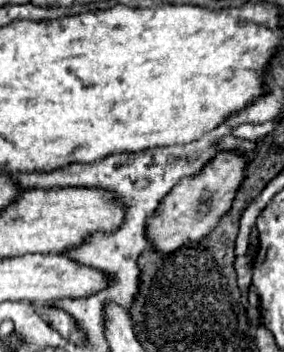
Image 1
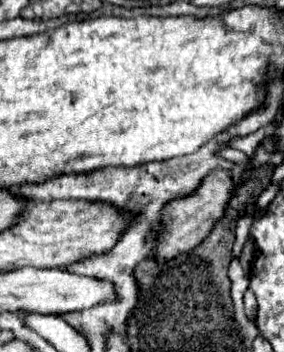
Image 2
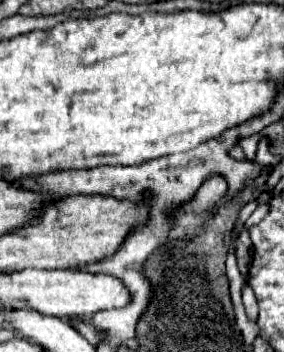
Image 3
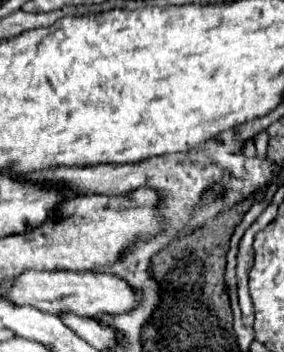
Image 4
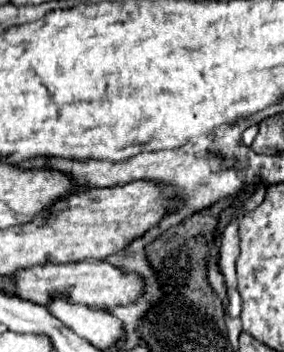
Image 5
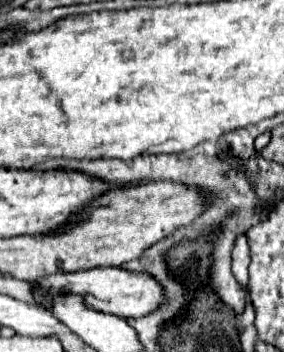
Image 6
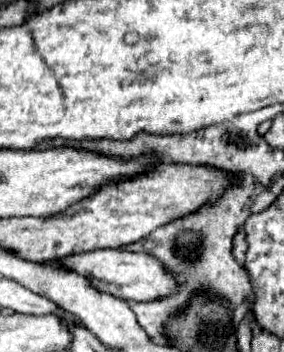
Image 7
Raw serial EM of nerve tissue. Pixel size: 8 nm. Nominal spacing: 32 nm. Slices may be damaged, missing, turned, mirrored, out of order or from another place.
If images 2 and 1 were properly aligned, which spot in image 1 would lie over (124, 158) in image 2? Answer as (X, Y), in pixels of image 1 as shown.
(132, 144)

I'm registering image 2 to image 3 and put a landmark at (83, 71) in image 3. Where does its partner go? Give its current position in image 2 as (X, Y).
(82, 70)

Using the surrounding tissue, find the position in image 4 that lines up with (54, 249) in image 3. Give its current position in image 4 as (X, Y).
(53, 250)

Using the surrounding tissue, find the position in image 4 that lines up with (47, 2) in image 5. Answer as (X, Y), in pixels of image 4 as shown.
(58, 8)

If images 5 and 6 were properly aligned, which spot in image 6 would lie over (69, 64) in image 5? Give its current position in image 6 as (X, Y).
(80, 70)

